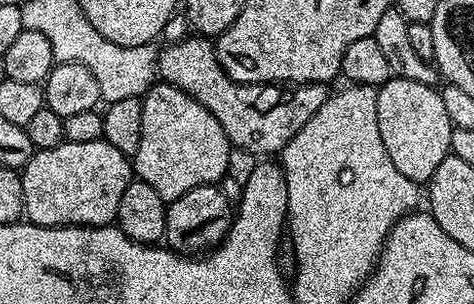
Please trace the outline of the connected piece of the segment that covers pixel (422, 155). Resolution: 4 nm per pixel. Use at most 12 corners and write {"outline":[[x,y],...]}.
{"outline":[[437,87],[378,88],[380,139],[419,186],[451,155],[455,127]]}

